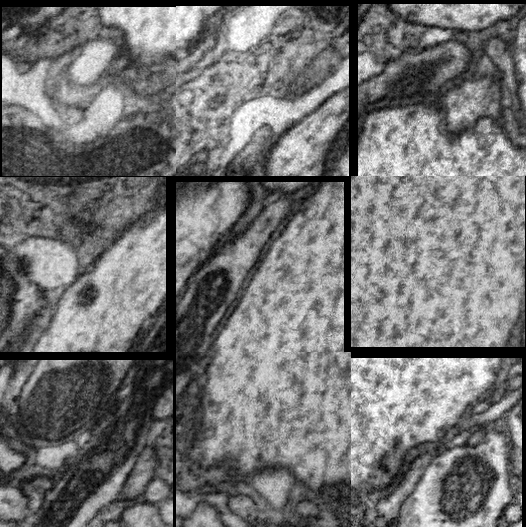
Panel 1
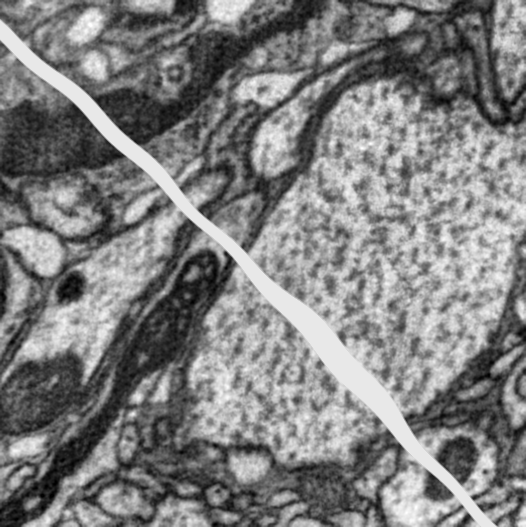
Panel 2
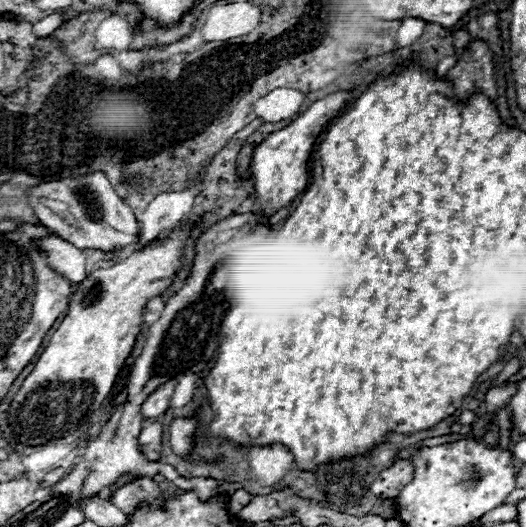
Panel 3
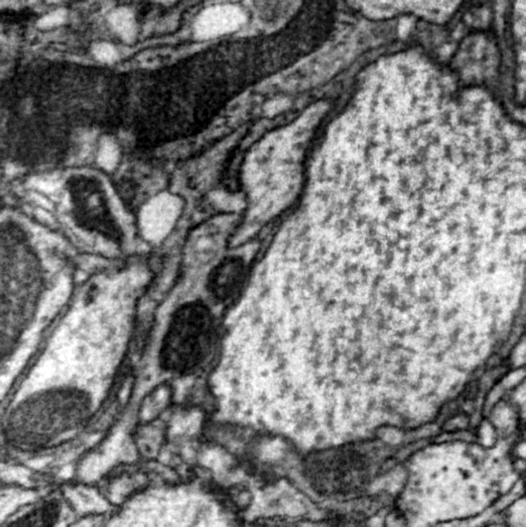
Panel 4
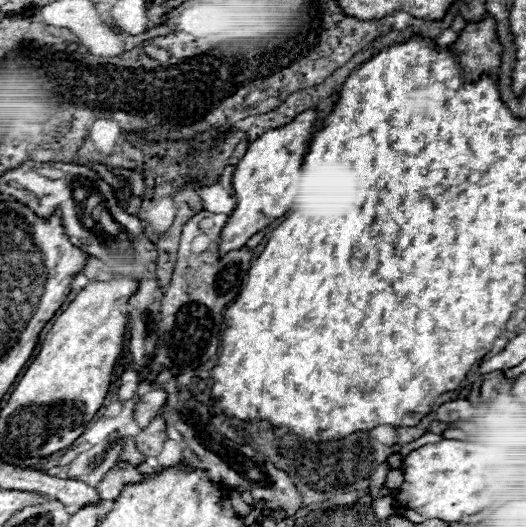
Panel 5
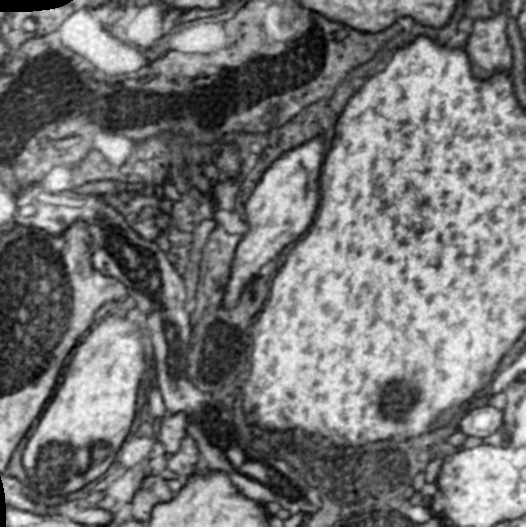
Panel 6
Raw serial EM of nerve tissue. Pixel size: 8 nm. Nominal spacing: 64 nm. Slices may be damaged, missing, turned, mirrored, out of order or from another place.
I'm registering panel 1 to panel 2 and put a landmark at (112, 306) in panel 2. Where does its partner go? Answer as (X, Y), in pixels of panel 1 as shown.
(124, 314)

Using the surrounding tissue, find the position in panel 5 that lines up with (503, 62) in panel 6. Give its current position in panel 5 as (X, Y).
(490, 55)

